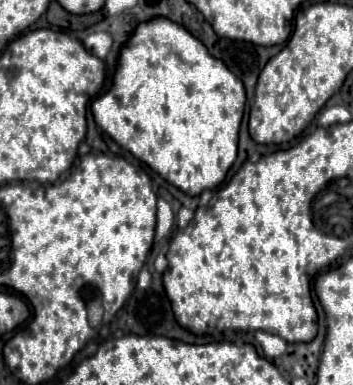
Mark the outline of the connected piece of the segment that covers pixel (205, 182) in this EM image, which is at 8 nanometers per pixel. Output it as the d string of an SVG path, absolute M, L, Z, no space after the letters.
M163 17L141 23L137 27L131 41L121 49L113 87L103 97L95 97L91 101L95 123L109 137L113 137L123 149L133 153L139 161L147 163L155 173L187 195L213 189L227 177L227 171L237 159L243 109L243 83L223 65L223 61L211 57L199 39L187 33L181 25Z

